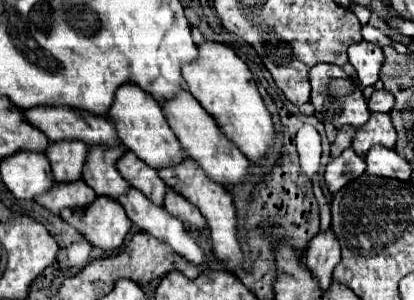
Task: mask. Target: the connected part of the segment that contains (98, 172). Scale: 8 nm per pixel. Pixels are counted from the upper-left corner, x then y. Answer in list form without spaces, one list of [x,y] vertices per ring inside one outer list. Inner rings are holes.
[[[90,147],[88,149],[88,161],[84,165],[84,181],[88,187],[96,191],[98,197],[110,197],[118,199],[124,195],[130,185],[124,181],[120,171],[116,169],[118,159],[126,153],[122,147]]]

